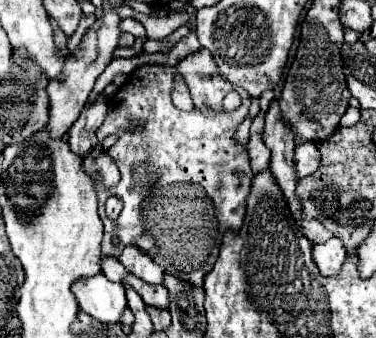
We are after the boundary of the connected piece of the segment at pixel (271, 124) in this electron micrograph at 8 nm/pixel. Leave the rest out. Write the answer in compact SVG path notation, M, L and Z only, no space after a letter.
M274 99L266 111L266 127L264 127L264 143L272 153L270 159L270 169L280 185L280 189L284 191L286 199L288 199L288 207L294 215L296 221L300 221L300 211L302 211L302 203L300 199L294 195L294 187L296 187L296 173L294 173L294 133L290 131L290 127L286 125L286 121L282 119L280 113L280 105Z

